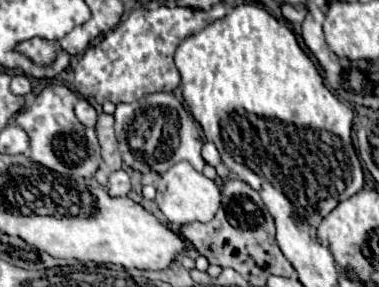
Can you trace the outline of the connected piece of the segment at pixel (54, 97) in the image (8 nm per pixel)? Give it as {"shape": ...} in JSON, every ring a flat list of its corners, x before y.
{"shape":[[48,85,36,95,28,109,16,113,16,123,28,133,30,139,30,161,40,163,62,175,92,177,100,163,100,145,94,133,90,133,74,115,74,105,78,97,64,85]]}

